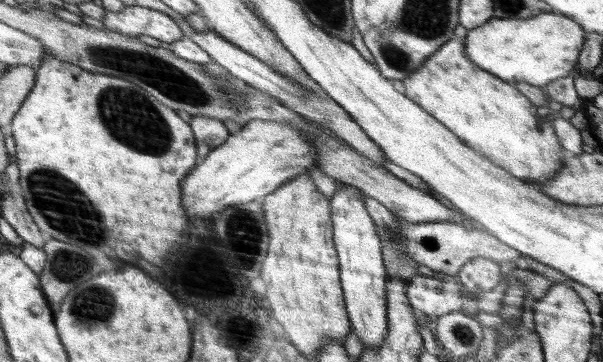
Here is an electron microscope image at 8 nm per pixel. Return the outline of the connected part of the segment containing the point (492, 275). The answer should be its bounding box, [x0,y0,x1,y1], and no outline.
[456,257,500,295]

